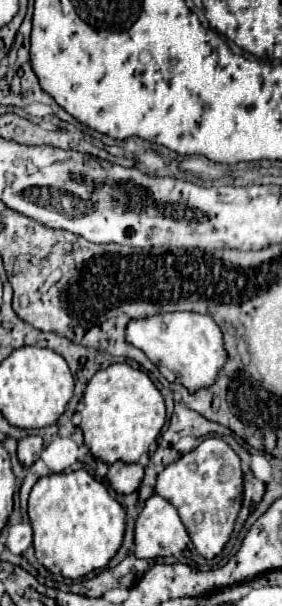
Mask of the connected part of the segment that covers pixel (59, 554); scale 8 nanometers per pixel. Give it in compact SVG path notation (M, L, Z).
M83 469L41 477L29 495L29 521L33 527L33 547L37 561L53 575L63 575L67 579L79 579L107 567L107 563L119 551L125 533L125 509L109 495L103 483L93 479Z

